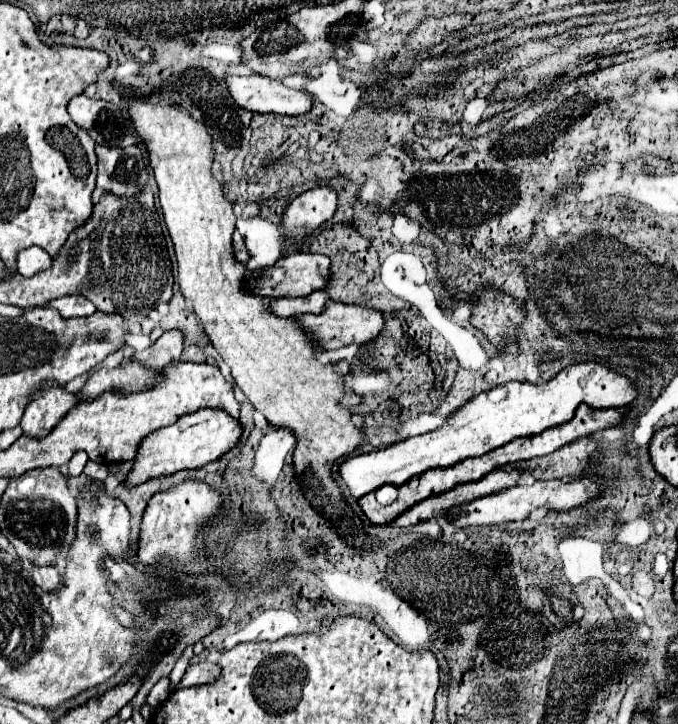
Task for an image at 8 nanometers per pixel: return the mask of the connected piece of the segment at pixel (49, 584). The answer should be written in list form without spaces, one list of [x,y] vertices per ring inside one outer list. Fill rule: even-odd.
[[[32,567],[34,569],[34,583],[52,593],[52,591],[58,591],[60,589],[60,575],[58,575],[58,569],[56,567]]]

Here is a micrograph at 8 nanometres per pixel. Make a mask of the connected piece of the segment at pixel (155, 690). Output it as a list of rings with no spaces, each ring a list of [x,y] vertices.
[[[166,677],[166,679],[160,679],[154,687],[152,687],[152,691],[150,691],[150,695],[148,695],[148,703],[152,705],[152,707],[158,707],[166,697],[168,697],[168,689],[170,689],[170,679]]]

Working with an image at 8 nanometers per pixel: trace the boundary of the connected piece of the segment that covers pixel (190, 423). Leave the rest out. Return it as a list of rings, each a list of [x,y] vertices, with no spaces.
[[[198,409],[194,413],[182,415],[174,425],[164,427],[158,435],[150,435],[146,443],[142,443],[142,451],[138,451],[134,459],[134,471],[126,477],[126,485],[144,483],[154,475],[170,475],[178,469],[198,469],[236,447],[242,437],[242,425],[224,409]]]

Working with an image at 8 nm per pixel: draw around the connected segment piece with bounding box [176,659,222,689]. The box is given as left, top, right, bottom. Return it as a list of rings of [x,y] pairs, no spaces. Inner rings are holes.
[[[204,659],[204,661],[188,667],[186,675],[182,677],[182,681],[178,683],[176,689],[180,689],[180,687],[194,687],[194,685],[210,685],[210,683],[218,681],[220,673],[222,673],[222,667],[216,661]]]

